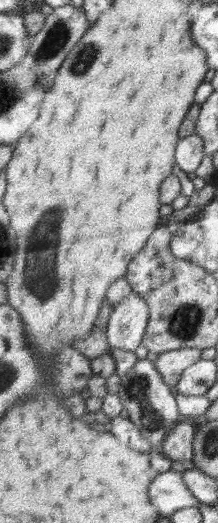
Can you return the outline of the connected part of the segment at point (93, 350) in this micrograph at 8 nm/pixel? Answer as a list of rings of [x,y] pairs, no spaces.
[[[103,300],[100,309],[99,320],[96,322],[93,330],[89,332],[84,340],[75,341],[71,346],[84,354],[87,358],[97,358],[105,354],[110,349],[105,331],[109,318],[113,312],[113,307],[107,304],[107,300]]]

